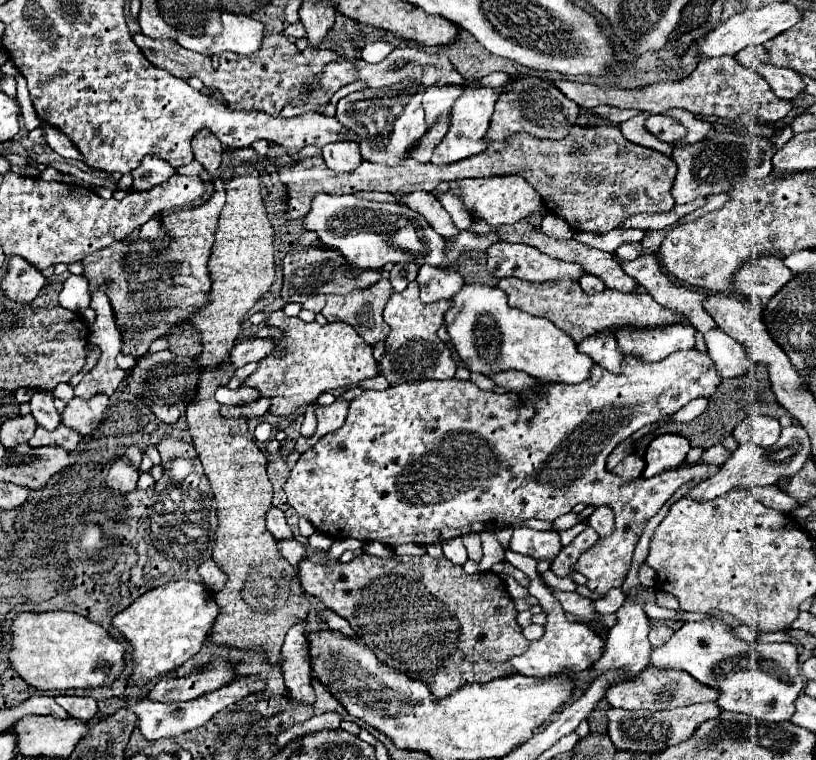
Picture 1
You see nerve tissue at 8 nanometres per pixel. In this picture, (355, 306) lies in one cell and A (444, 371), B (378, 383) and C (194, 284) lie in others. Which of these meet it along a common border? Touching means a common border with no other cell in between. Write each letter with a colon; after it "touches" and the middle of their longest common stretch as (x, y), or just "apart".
A: touches (383, 317)
B: apart
C: apart

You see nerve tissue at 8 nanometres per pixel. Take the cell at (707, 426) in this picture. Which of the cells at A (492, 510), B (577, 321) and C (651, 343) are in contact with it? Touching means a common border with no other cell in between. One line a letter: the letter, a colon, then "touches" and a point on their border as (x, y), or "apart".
A: touches (715, 389)
B: apart
C: apart

